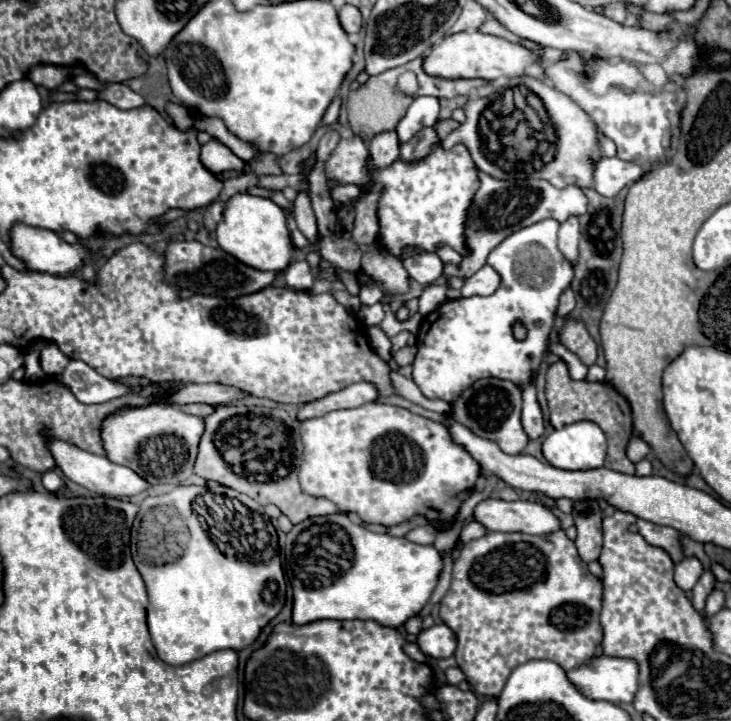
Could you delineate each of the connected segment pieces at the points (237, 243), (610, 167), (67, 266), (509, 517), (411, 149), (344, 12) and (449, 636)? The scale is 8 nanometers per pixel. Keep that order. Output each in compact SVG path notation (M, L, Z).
M236 193L234 197L230 197L224 217L216 227L216 237L220 249L224 249L244 265L260 271L284 271L292 261L294 245L286 225L286 213L272 199L254 197L248 193Z
M602 157L594 169L594 189L604 197L616 197L624 187L634 185L648 173L646 167L618 157Z
M14 223L10 229L10 251L14 257L26 263L28 271L36 273L50 273L50 275L68 275L76 269L80 269L88 261L88 249L82 245L70 245L66 243L58 233L38 227L28 227L24 223Z
M484 499L474 507L472 513L474 521L482 523L488 531L520 531L520 533L530 533L530 535L544 535L560 529L560 521L542 505L534 501L502 501L502 499Z
M424 127L408 143L404 143L400 147L400 159L406 163L416 163L416 161L428 157L434 149L438 149L438 145L440 145L440 137L438 137L436 129Z
M344 5L340 11L338 11L338 17L340 17L340 25L346 33L358 33L362 29L362 17L360 17L360 11L354 7L354 5Z
M444 623L432 625L418 633L418 645L426 655L430 655L434 659L450 657L456 649L456 635Z

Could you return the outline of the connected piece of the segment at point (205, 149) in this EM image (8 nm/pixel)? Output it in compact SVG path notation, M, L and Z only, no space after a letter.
M216 139L208 141L206 145L202 145L200 161L212 173L222 173L222 171L230 171L230 169L244 171L244 167L246 167L246 163L242 159L238 159L226 145L222 145Z

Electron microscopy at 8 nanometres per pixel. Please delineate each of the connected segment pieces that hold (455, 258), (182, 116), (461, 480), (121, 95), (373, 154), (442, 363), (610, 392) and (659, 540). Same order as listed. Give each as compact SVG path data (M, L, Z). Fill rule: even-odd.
M440 243L440 245L436 247L436 255L438 255L444 263L460 263L460 259L462 259L460 253L456 253L452 247L448 247L448 245L444 245L444 243Z
M170 103L170 105L166 107L166 111L168 111L168 115L170 115L172 121L174 121L174 125L176 125L180 131L188 131L188 129L192 129L192 125L194 125L194 117L192 117L192 113L190 113L186 107Z
M372 401L368 405L362 405L360 409L344 409L344 411L332 411L326 413L324 417L316 417L316 419L308 419L300 425L302 431L302 441L304 441L304 461L300 467L300 485L304 489L304 493L312 493L314 497L326 497L330 501L334 501L342 511L354 511L362 517L362 521L366 523L376 523L376 525L384 525L384 527L392 527L398 525L402 521L408 521L414 515L426 515L436 519L438 517L438 499L442 497L444 491L444 521L454 521L454 515L460 507L460 503L470 495L470 491L476 485L476 479L480 475L480 467L476 465L476 461L472 461L472 457L468 457L468 453L464 453L464 449L460 449L460 445L452 445L450 437L448 437L448 429L442 423L436 423L432 419L426 419L422 415L416 415L408 409L402 407L394 407L394 405L386 405L380 401Z
M116 83L116 85L108 85L104 91L100 91L100 97L112 105L116 105L118 109L138 109L144 107L144 99L130 91L130 87L126 87L124 83Z
M380 133L372 139L370 143L370 155L368 155L368 165L372 171L380 171L390 167L398 159L398 141L396 133Z
M540 221L512 233L488 255L488 263L502 277L500 287L492 295L446 301L422 319L412 379L424 397L442 399L452 405L478 379L506 379L514 381L520 389L536 379L548 351L558 299L574 279L574 267L560 253L556 233L558 221ZM516 323L528 331L522 341L514 339L512 327Z
M558 361L558 363L550 365L550 369L546 373L546 399L548 399L548 409L550 409L550 423L554 429L560 429L560 427L576 423L576 421L596 423L608 439L608 453L606 453L604 467L608 467L612 471L620 471L620 473L636 473L634 463L626 457L626 445L632 437L630 403L610 383L574 381L568 375L568 367L562 361Z
M638 519L638 533L654 547L660 547L662 551L666 551L670 555L670 559L674 563L680 563L686 555L684 549L680 545L680 531L672 529L672 527L662 527L644 519Z

